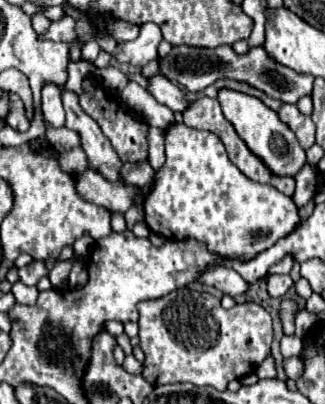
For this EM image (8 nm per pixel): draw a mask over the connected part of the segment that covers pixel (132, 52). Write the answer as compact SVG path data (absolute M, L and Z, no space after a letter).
M142 25L140 35L134 41L124 41L118 43L114 57L120 63L130 63L130 65L146 65L150 59L158 59L158 45L160 45L160 27L158 25Z

